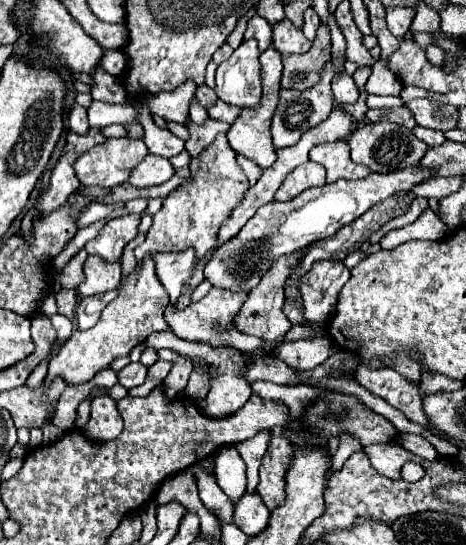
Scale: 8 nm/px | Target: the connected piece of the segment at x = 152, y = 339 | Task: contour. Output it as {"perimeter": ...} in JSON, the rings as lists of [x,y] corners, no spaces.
{"perimeter":[[[165,330],[165,332],[153,333],[147,338],[147,340],[145,340],[145,342],[137,344],[137,346],[131,350],[129,358],[131,358],[131,362],[137,362],[139,356],[141,356],[141,352],[143,352],[145,348],[157,349],[159,346],[167,346],[167,348],[173,348],[173,350],[183,352],[183,354],[189,354],[189,356],[199,356],[199,358],[203,358],[205,362],[217,366],[217,370],[219,370],[219,378],[213,380],[209,394],[205,396],[205,400],[199,402],[199,408],[203,410],[205,416],[209,416],[209,418],[217,418],[217,420],[219,420],[219,418],[225,418],[225,416],[231,416],[231,414],[235,414],[235,412],[237,412],[237,410],[249,400],[249,396],[251,396],[251,386],[249,386],[243,378],[239,378],[239,372],[241,372],[241,368],[245,366],[247,358],[245,358],[239,350],[233,350],[233,348],[213,348],[213,346],[207,344],[185,342],[185,340],[177,338],[171,330]]]}

